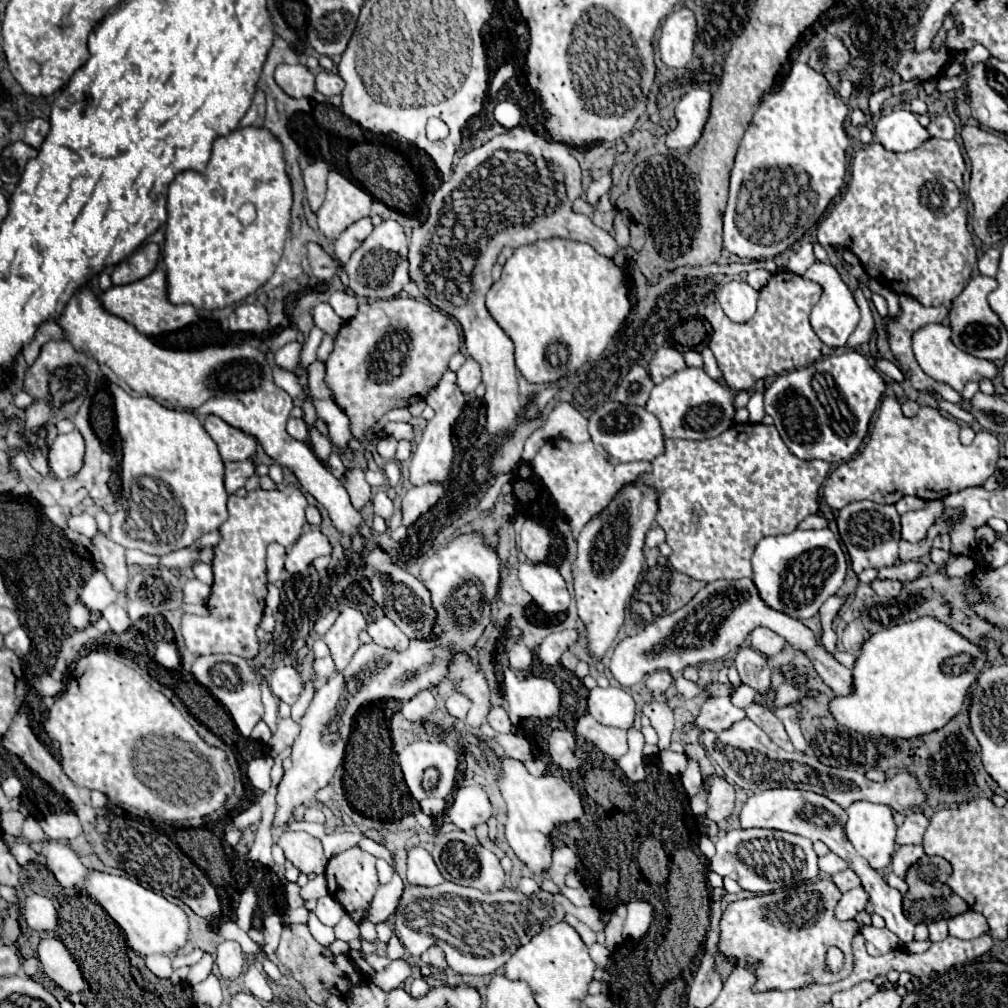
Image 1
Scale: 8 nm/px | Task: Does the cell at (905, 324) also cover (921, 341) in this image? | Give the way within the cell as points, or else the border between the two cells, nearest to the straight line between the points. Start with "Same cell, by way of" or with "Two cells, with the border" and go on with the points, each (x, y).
Two cells, with the border (948, 322), (931, 323), (931, 325), (922, 326), (912, 334), (911, 345), (920, 368), (930, 378), (938, 382), (945, 382), (956, 392), (961, 393)

